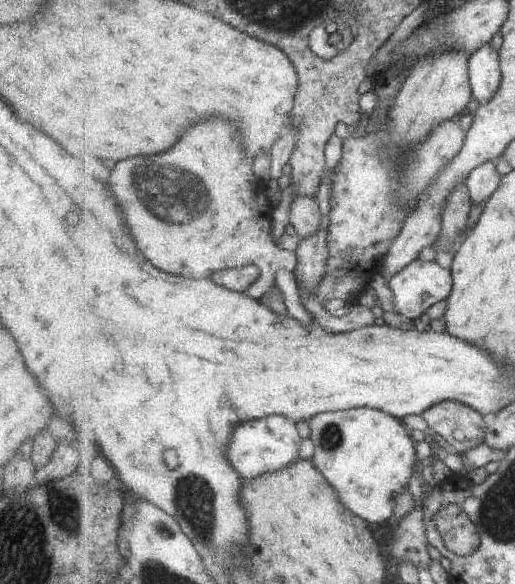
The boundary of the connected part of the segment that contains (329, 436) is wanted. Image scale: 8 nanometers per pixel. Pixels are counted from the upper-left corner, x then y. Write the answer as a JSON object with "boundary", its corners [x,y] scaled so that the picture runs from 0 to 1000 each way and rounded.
{"boundary":[[[699,697],[627,705],[600,724],[610,779],[604,789],[652,837],[658,854],[720,899],[744,899],[765,882],[767,849],[794,837],[814,788],[808,757],[783,723],[750,704]]]}

